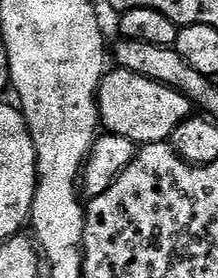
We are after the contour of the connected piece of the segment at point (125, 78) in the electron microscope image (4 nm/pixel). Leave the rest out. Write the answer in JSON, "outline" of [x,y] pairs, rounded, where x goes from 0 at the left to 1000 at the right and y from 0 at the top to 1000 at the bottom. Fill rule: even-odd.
{"outline":[[[555,245],[472,266],[468,291],[450,302],[450,417],[463,450],[500,478],[569,489],[619,518],[766,507],[817,442],[876,421],[876,410],[872,356],[817,324]]]}

